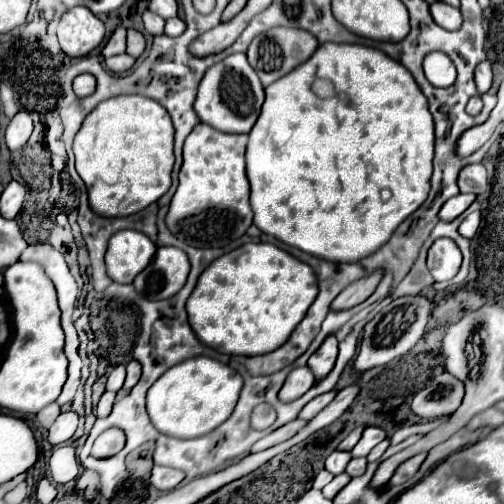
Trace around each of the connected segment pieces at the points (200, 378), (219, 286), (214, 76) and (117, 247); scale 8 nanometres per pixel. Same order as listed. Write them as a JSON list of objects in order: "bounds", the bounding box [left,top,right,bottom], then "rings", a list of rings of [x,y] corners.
[{"bounds":[146,357,242,439],"rings":[[[194,357],[170,367],[148,391],[146,407],[154,427],[178,439],[196,439],[222,425],[234,411],[242,389],[242,375],[210,357]]]},{"bounds":[188,243,318,355],"rings":[[[246,243],[222,257],[218,257],[202,275],[188,299],[188,321],[196,337],[226,355],[264,355],[286,343],[294,327],[304,319],[308,307],[318,295],[314,271],[294,259],[290,253],[270,243]]]},{"bounds":[194,53,264,133],"rings":[[[234,53],[206,71],[206,75],[198,87],[198,97],[196,97],[194,109],[200,117],[200,121],[204,121],[206,125],[210,125],[218,131],[248,133],[260,115],[262,103],[264,103],[264,89],[262,89],[262,83],[258,79],[256,71],[250,67],[246,55]]]},{"bounds":[106,229,156,283],"rings":[[[124,229],[118,231],[106,251],[108,277],[116,283],[132,283],[132,279],[152,261],[156,245],[142,233]]]}]

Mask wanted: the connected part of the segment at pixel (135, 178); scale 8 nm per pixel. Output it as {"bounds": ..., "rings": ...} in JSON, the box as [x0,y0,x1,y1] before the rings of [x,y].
{"bounds":[74,95,174,217],"rings":[[[142,95],[102,101],[82,123],[74,139],[76,171],[88,187],[88,201],[102,217],[128,217],[158,201],[170,189],[174,165],[174,127],[168,111]]]}

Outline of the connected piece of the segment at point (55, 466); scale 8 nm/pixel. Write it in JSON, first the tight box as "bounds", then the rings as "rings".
{"bounds":[50,445,78,483],"rings":[[[62,445],[56,447],[50,457],[50,471],[56,483],[68,483],[78,475],[78,459],[76,459],[76,447],[74,445]]]}

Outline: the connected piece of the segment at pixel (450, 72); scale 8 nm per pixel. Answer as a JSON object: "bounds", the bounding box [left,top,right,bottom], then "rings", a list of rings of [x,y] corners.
{"bounds":[424,53,456,87],"rings":[[[430,53],[424,59],[426,79],[432,81],[434,87],[450,87],[456,81],[456,67],[444,53]]]}

